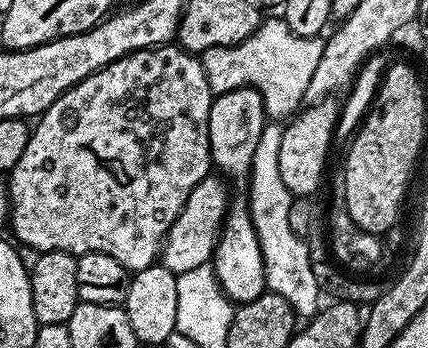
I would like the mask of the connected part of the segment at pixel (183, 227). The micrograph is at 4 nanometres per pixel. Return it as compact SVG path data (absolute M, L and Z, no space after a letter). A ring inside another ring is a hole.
M210 175L203 178L193 188L191 195L187 195L187 203L183 211L175 219L175 223L171 223L169 236L165 238L165 243L161 246L159 261L172 273L192 271L195 267L203 267L212 262L213 248L217 246L221 227L227 220L225 212L229 209L229 193L225 190L224 183L220 181L222 178L216 176Z

